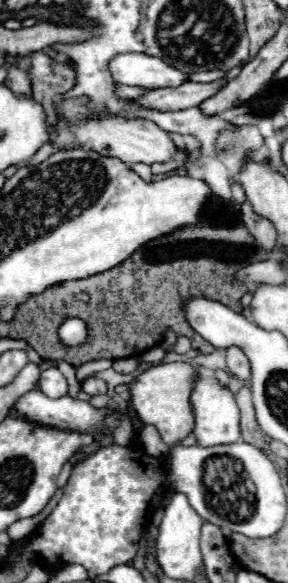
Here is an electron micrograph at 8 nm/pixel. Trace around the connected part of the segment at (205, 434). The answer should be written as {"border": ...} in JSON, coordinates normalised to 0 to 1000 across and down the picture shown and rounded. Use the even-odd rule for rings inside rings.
{"border":[[[694,647],[674,671],[667,671],[667,698],[681,712],[681,732],[674,746],[688,750],[688,763],[729,767],[729,763],[771,763],[771,760],[819,760],[833,756],[833,708],[826,695],[813,688],[813,678],[799,667],[771,664],[750,650]]]}

